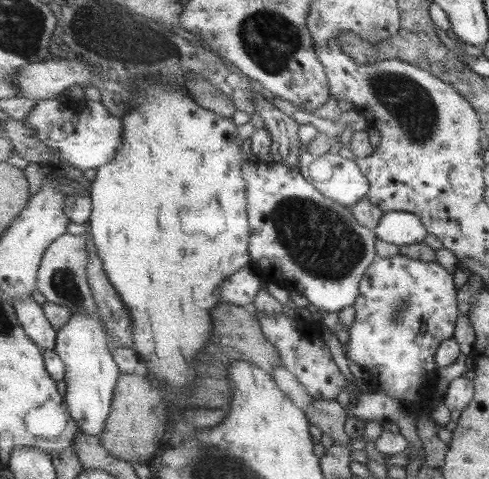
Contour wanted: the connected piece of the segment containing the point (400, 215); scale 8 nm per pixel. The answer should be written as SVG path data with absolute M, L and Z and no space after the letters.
M384 212L376 234L384 241L399 246L423 243L427 236L426 224L412 212Z

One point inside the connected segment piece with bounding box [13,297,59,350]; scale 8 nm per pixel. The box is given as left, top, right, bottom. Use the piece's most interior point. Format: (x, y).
(33, 318)

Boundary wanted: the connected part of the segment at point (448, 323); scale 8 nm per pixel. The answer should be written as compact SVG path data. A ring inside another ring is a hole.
M397 255L376 258L366 270L360 284L361 294L356 300L356 319L349 327L349 342L345 356L368 371L374 386L380 386L389 396L400 400L410 411L422 415L425 408L432 410L431 394L437 386L436 354L445 340L455 336L455 324L459 320L457 292L453 273L447 272L437 261L427 262Z

